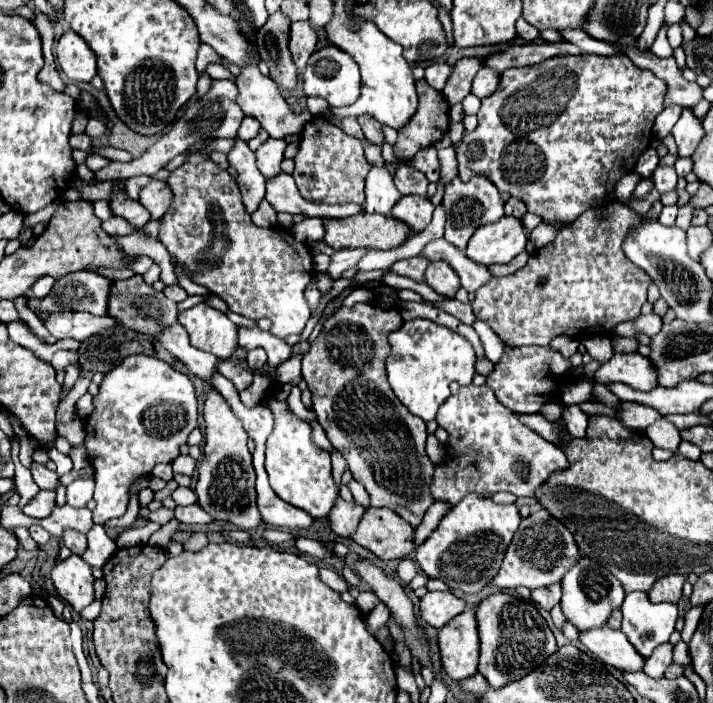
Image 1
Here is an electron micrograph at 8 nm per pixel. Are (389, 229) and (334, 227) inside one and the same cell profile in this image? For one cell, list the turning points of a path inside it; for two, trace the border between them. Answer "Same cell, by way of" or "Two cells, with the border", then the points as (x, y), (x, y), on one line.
Same cell, by way of (361, 229)

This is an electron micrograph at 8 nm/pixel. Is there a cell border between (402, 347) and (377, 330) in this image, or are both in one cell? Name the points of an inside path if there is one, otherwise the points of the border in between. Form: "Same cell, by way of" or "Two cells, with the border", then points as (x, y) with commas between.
Two cells, with the border (404, 321), (403, 327), (400, 330), (389, 334), (388, 339), (392, 350), (386, 361), (388, 383), (391, 385), (395, 396), (402, 402)

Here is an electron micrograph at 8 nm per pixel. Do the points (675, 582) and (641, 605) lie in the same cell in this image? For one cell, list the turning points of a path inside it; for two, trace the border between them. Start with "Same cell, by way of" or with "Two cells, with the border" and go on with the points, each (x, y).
Two cells, with the border (648, 591), (649, 598), (652, 599), (654, 603), (670, 602), (677, 605)

